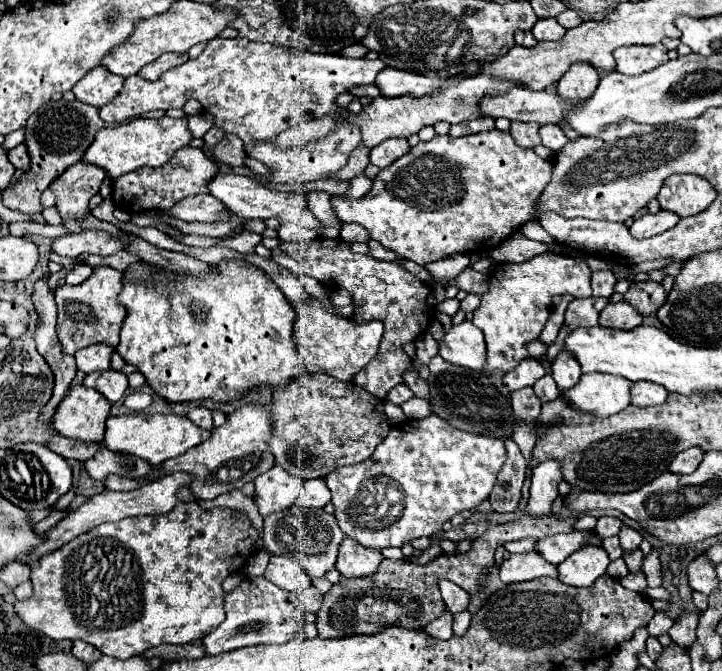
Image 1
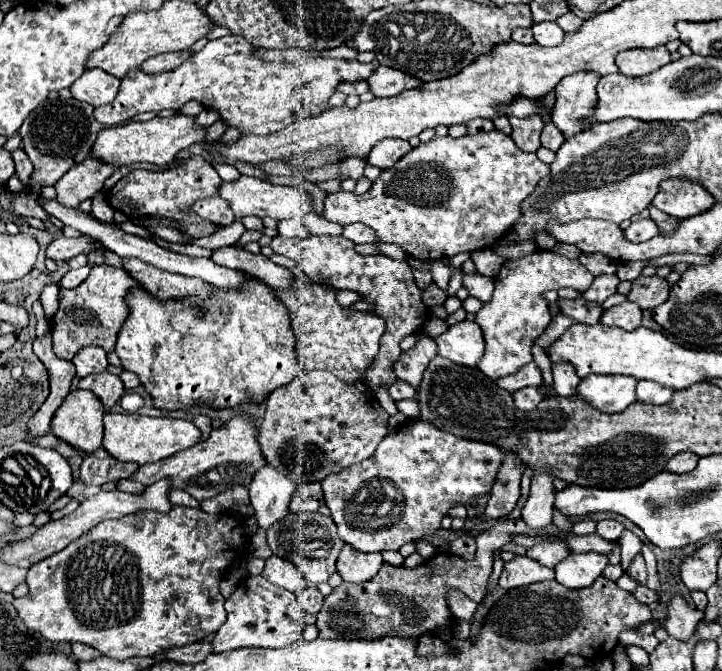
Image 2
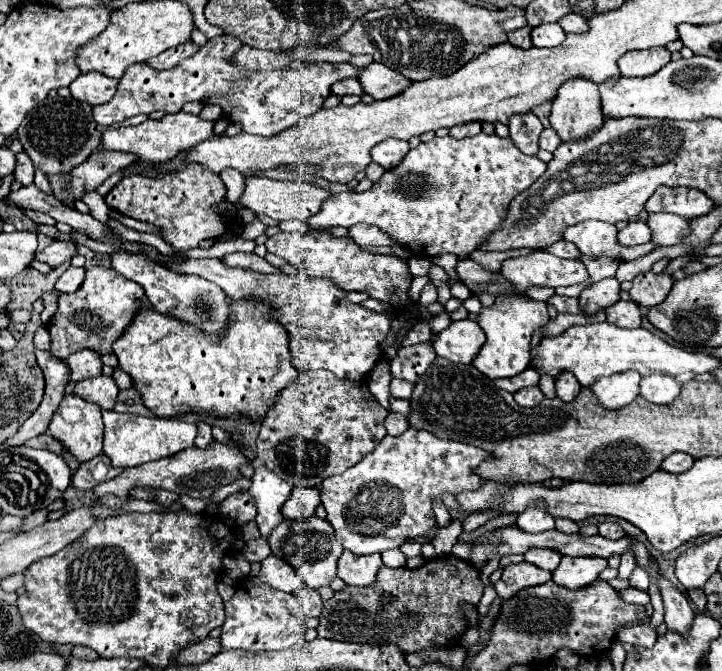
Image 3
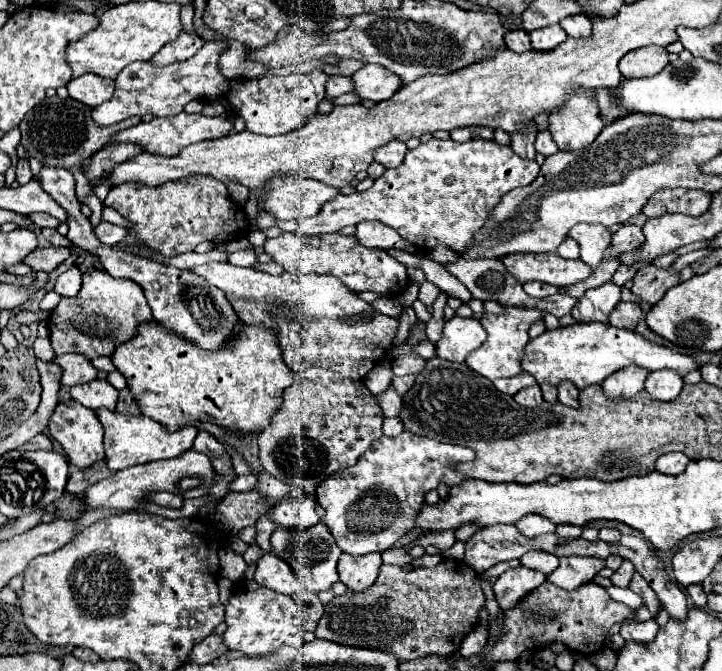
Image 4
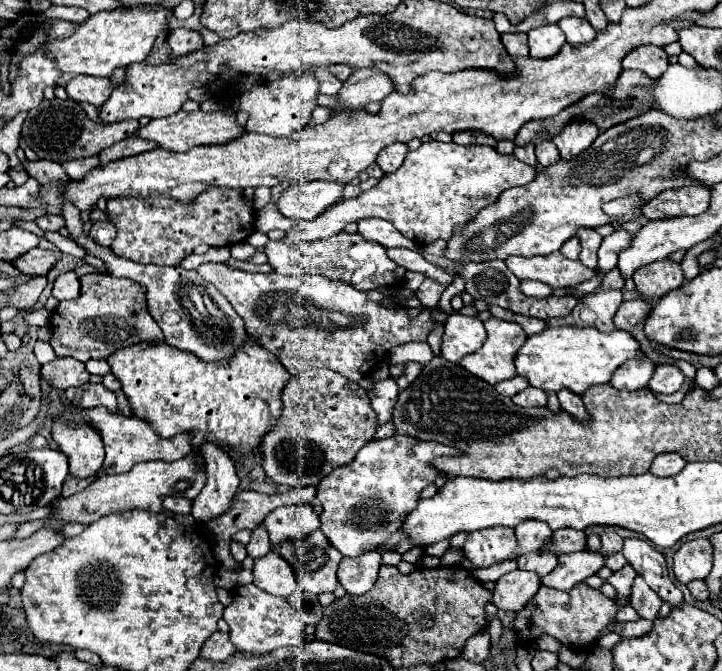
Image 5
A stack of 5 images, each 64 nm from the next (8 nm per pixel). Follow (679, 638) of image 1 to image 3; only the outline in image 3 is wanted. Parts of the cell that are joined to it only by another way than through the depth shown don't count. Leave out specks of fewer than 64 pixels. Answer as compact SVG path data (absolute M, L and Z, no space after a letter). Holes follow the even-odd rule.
M658 578L658 586L664 598L664 622L670 632L688 632L692 628L692 620L696 618L696 612L690 608L690 602L682 590L672 586L666 578Z

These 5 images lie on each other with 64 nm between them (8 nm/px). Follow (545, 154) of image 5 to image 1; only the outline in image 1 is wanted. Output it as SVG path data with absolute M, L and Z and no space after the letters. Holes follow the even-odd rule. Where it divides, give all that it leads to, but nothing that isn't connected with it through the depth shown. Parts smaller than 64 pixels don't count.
M552 124L540 128L540 138L542 138L542 144L548 146L550 150L554 150L554 152L564 148L564 144L568 142L568 138L562 132L562 128L560 126L552 126Z

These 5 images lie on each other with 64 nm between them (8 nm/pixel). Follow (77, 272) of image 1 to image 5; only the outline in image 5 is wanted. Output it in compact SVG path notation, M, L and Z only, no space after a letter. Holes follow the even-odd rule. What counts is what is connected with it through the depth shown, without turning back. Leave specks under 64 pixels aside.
M64 272L56 278L52 294L58 300L74 300L80 294L80 278L76 272Z

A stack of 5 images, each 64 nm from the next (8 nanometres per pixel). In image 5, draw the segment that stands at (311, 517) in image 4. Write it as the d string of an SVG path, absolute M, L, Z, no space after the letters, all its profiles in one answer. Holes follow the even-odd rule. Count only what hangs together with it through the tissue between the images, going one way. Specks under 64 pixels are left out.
M298 504L298 506L282 506L272 510L264 522L262 522L270 534L270 542L282 542L288 538L302 540L312 530L320 528L318 514L314 514L310 504Z

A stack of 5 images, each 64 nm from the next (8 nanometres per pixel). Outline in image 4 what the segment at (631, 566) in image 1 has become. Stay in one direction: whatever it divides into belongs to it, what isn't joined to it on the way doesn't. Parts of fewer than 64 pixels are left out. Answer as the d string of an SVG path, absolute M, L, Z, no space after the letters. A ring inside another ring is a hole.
M638 572L634 574L634 578L632 578L632 582L630 582L630 590L634 590L636 594L640 594L640 596L644 598L644 604L650 608L652 618L654 618L656 612L658 612L660 602L658 602L658 598L656 598L656 592L648 586L648 582L646 582Z

